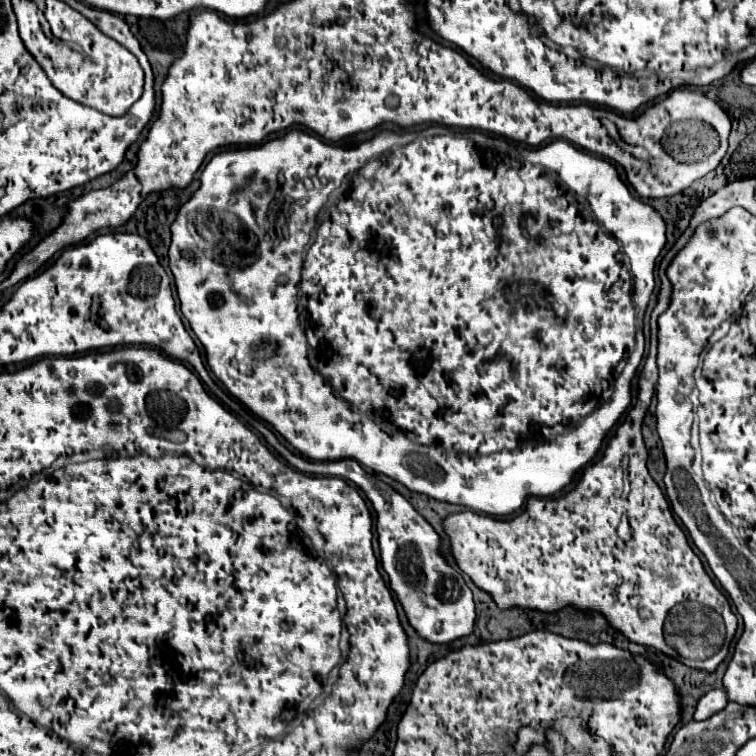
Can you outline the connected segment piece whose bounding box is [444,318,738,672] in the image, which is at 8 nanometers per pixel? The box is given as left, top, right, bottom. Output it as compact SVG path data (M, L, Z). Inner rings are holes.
M654 318L650 320L650 326L652 326L652 344L650 344L650 354L638 378L638 384L640 384L638 402L626 414L624 424L618 428L616 436L610 440L602 460L598 460L598 464L592 464L584 470L584 476L576 484L574 490L570 490L566 496L556 496L556 498L534 496L528 500L526 510L512 520L494 520L490 516L480 516L474 512L460 512L460 514L448 516L444 526L446 526L446 534L450 536L452 554L460 570L466 572L478 588L490 592L492 598L496 598L496 604L500 608L520 606L520 608L536 608L544 612L554 612L564 606L574 606L578 610L594 610L594 612L604 614L608 622L614 628L618 628L628 640L644 644L644 646L652 646L668 656L678 658L680 662L692 668L712 672L726 658L728 644L736 632L738 622L736 622L734 612L730 610L726 596L716 588L712 578L706 574L702 560L694 554L692 546L688 544L684 530L674 522L670 504L664 498L660 486L652 480L652 476L646 470L648 452L646 452L640 428L650 408L656 382L658 382L658 366L656 366L658 324ZM626 454L630 454L632 490L629 484L625 483L622 494L622 458Z

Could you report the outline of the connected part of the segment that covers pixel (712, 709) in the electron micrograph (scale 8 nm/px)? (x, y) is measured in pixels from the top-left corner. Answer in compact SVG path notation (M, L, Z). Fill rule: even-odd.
M720 688L720 690L710 690L708 694L704 694L696 706L696 712L694 712L694 720L706 720L710 718L712 714L720 712L722 708L726 708L728 700L726 700L726 690Z

